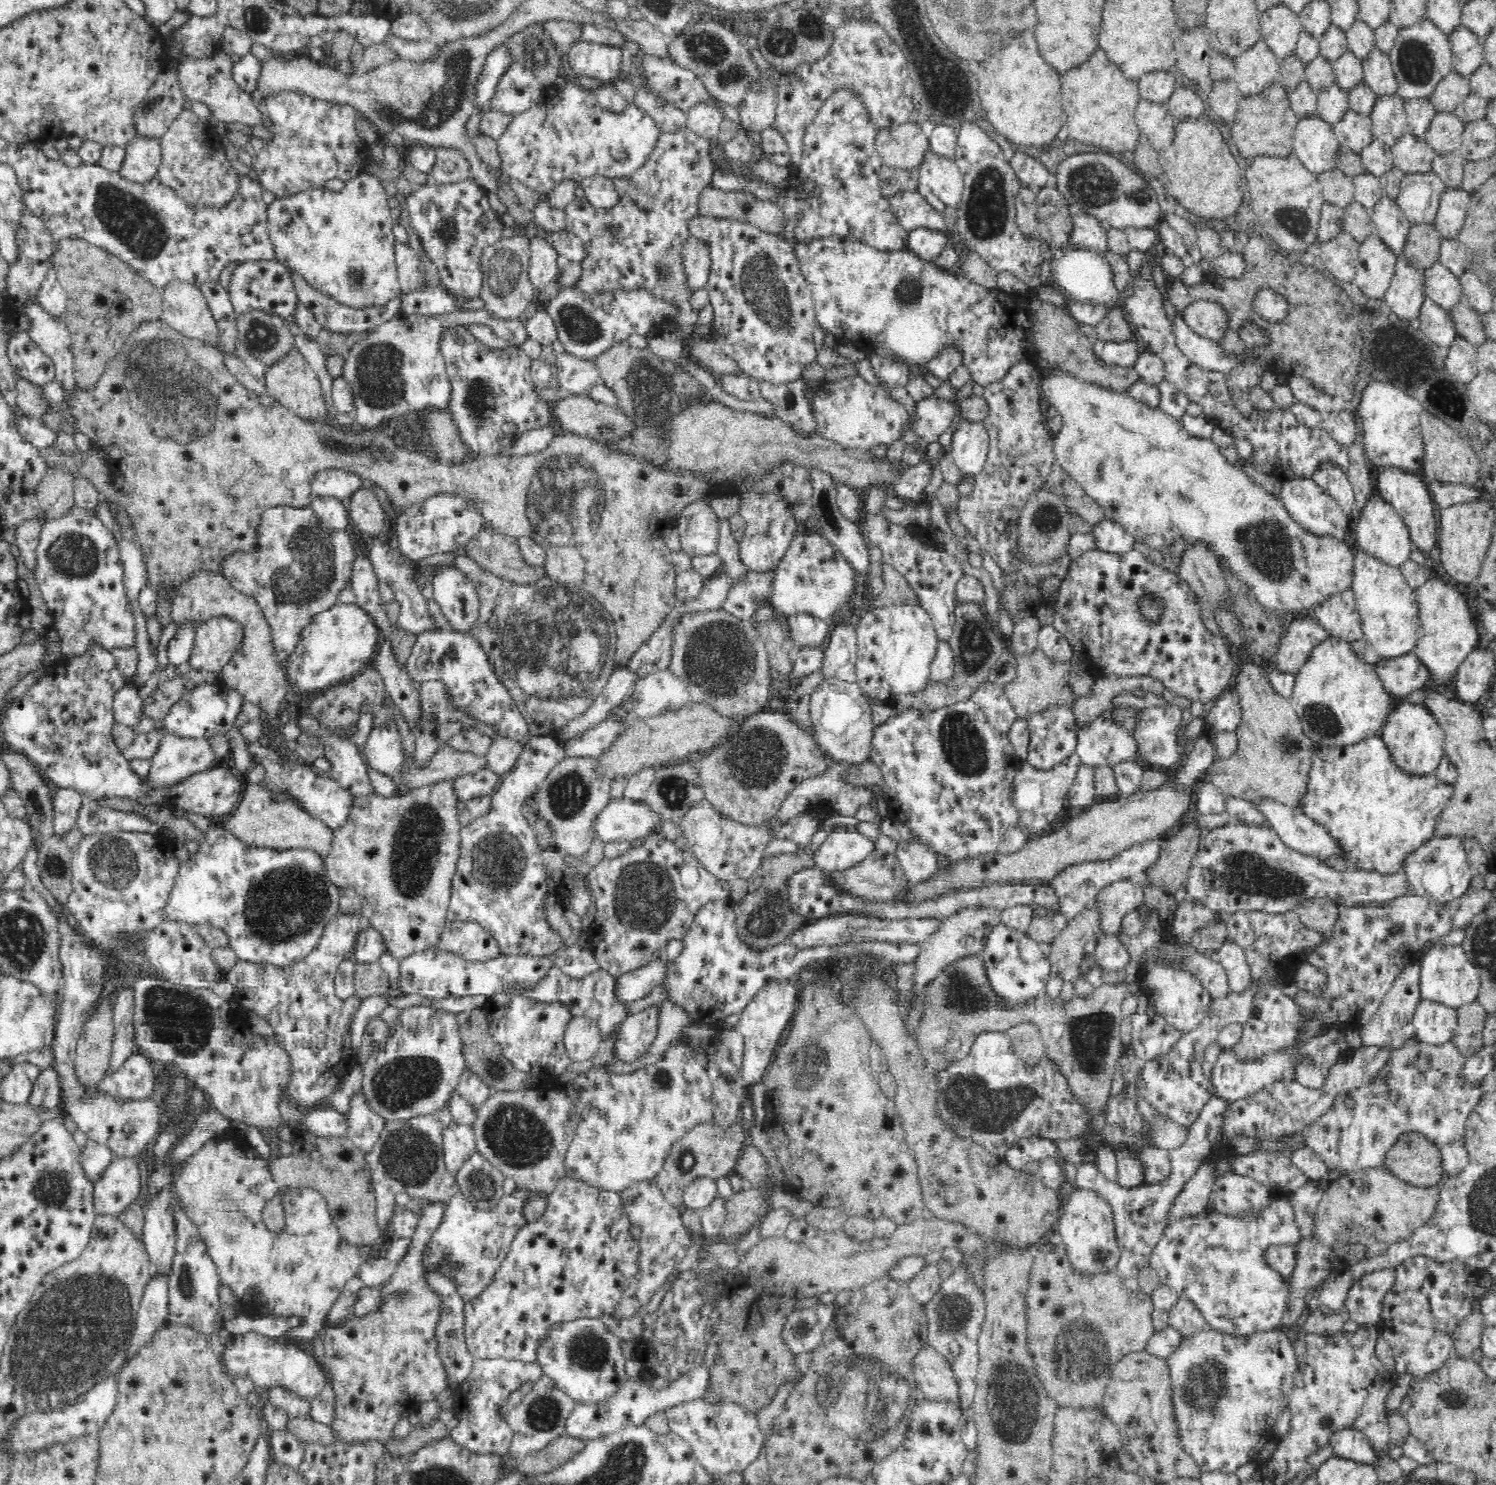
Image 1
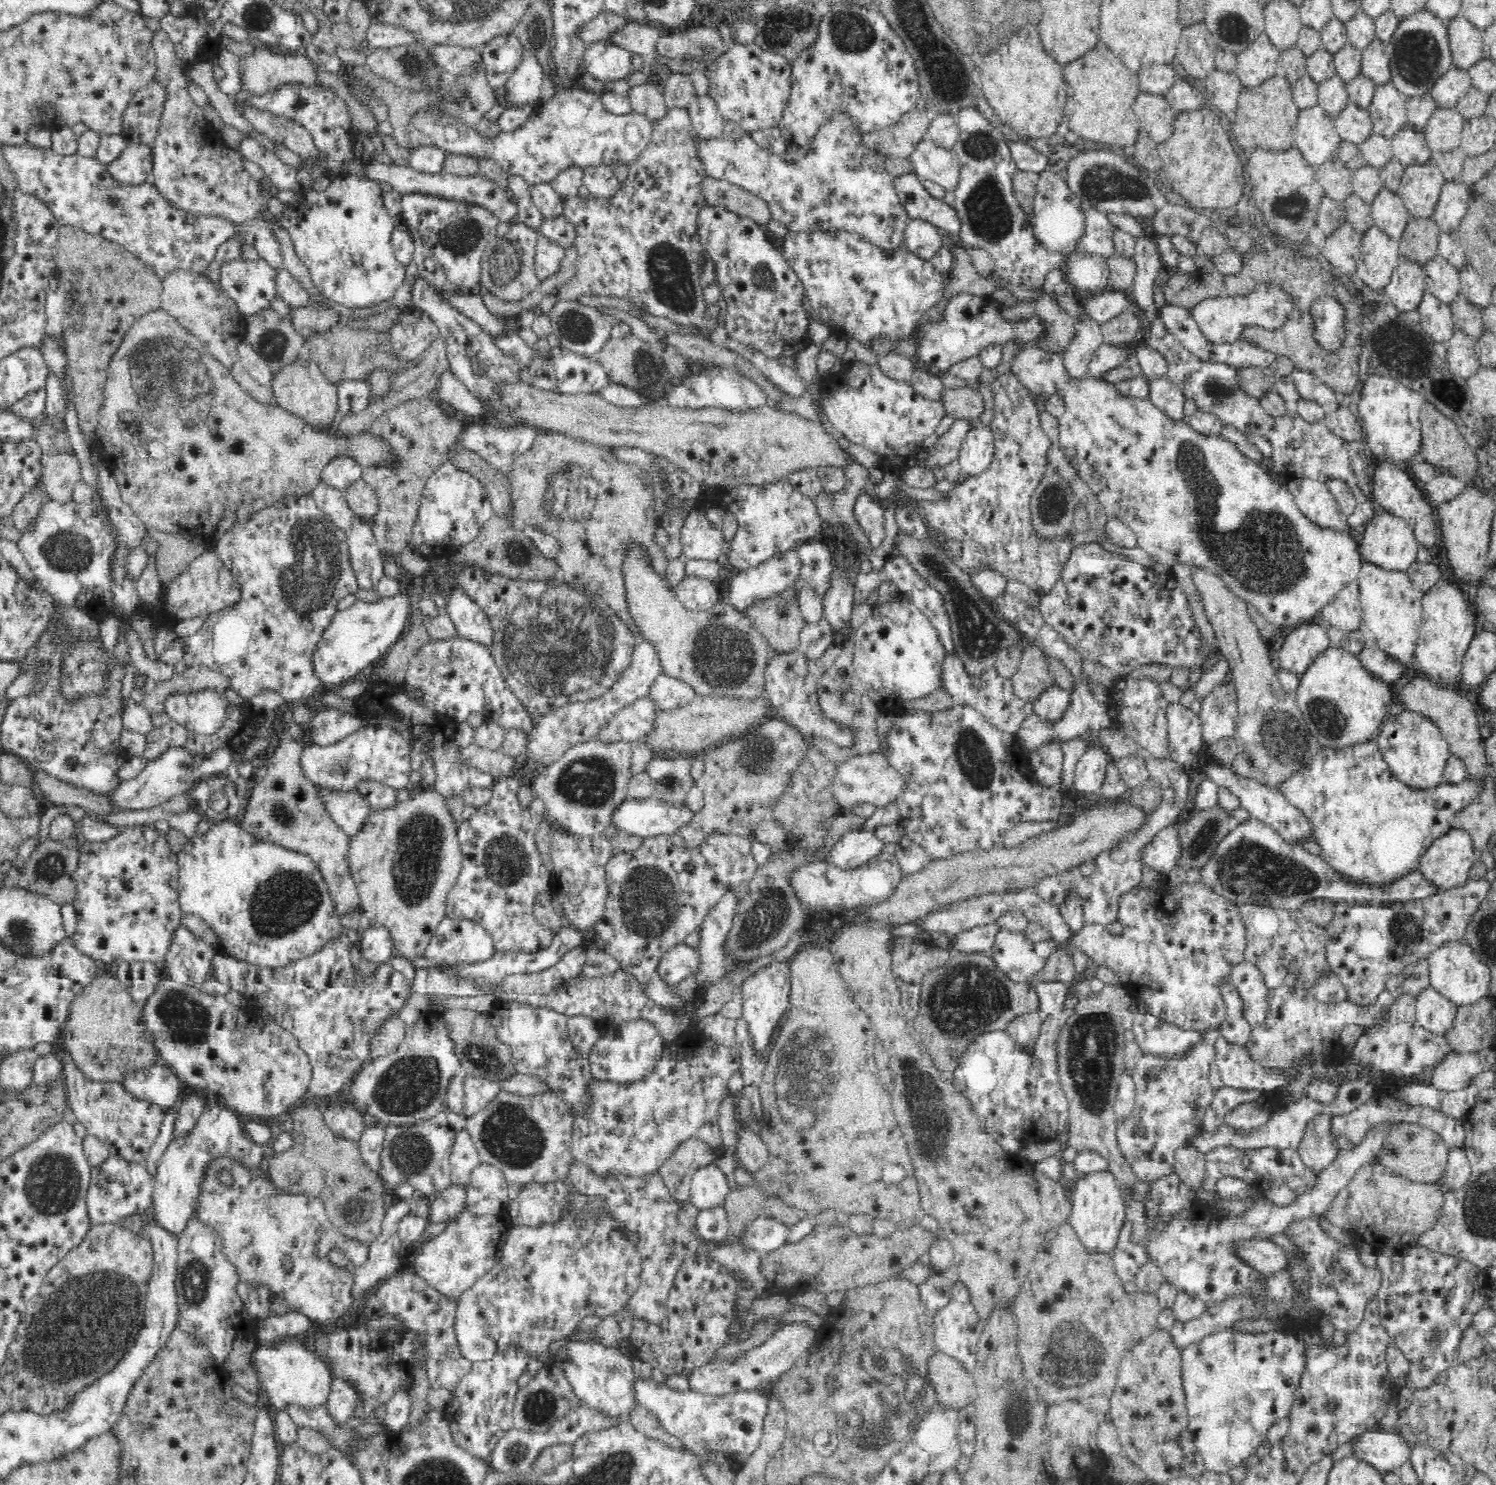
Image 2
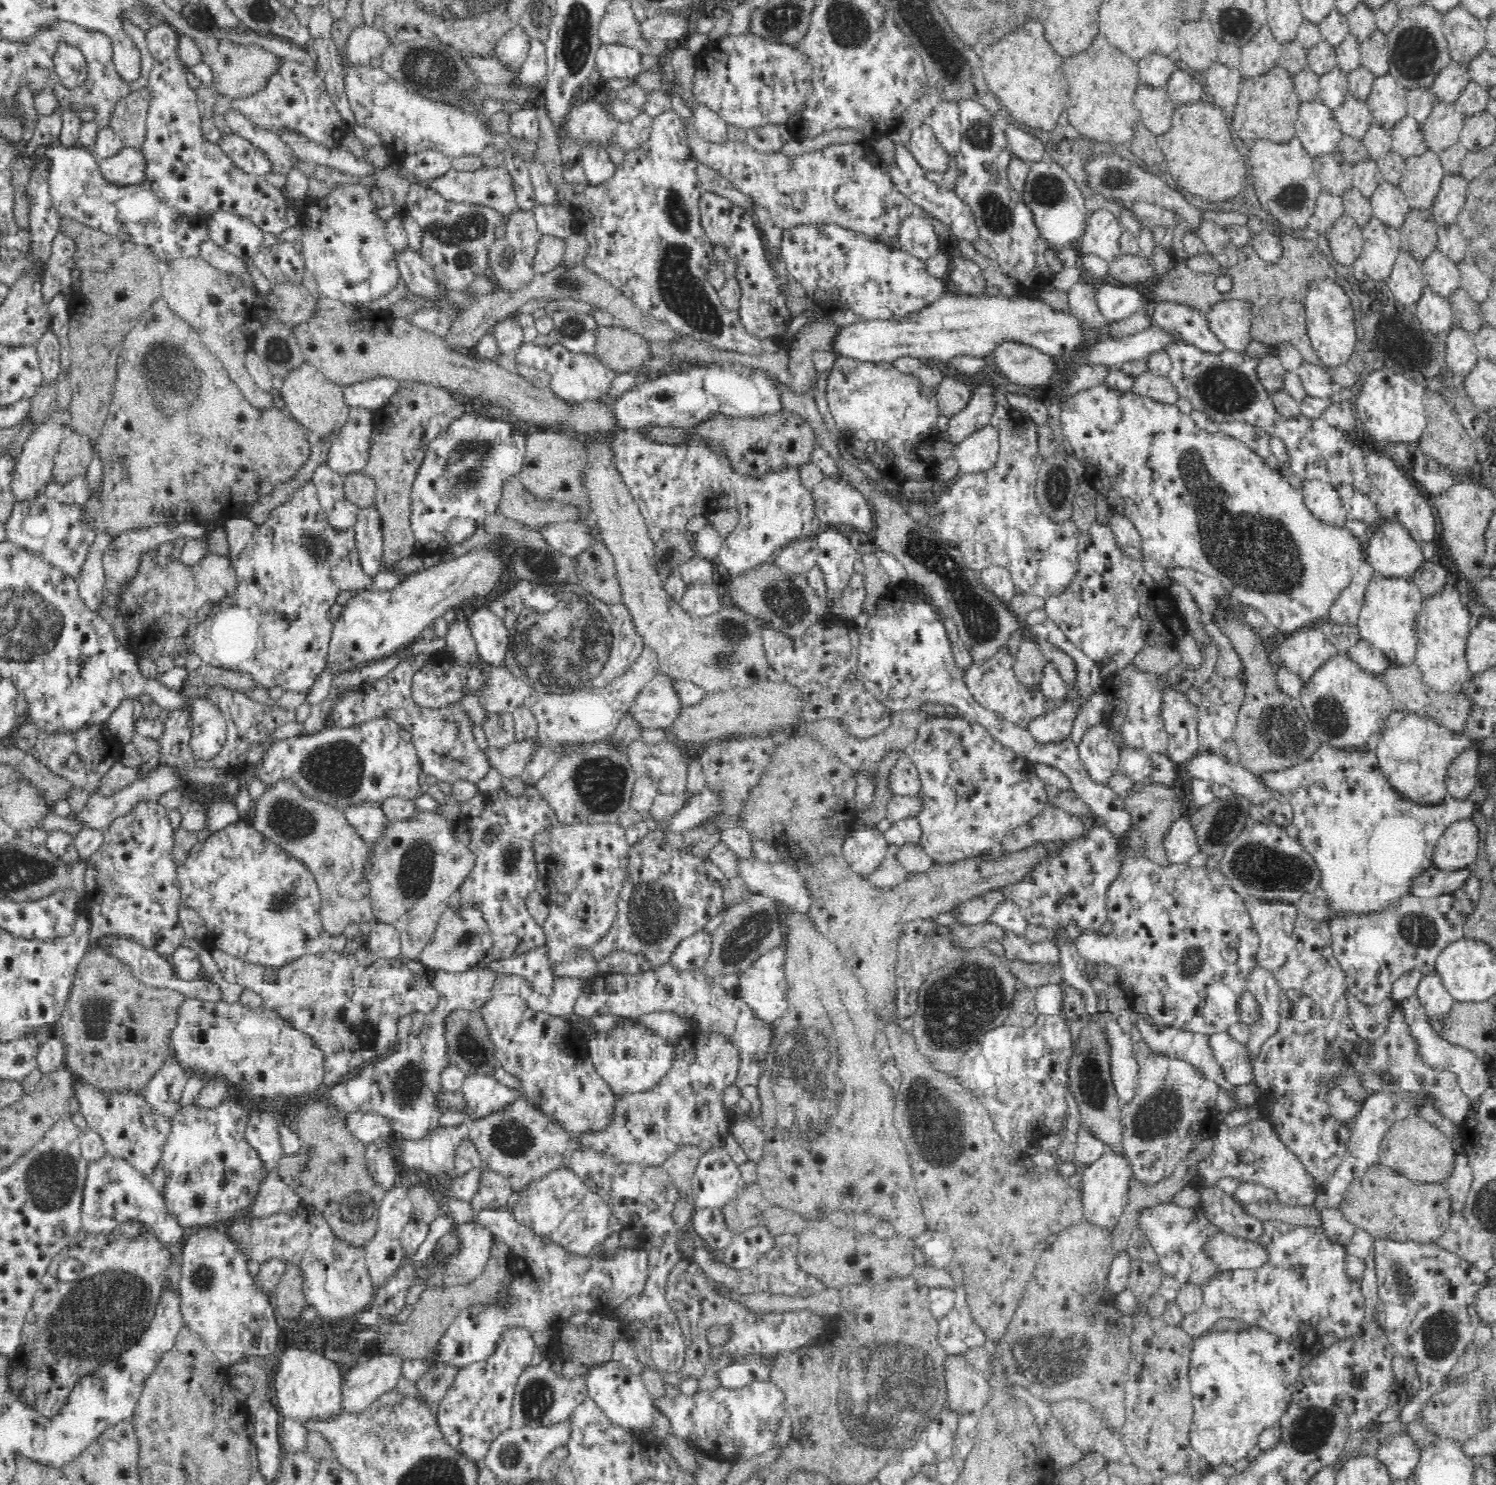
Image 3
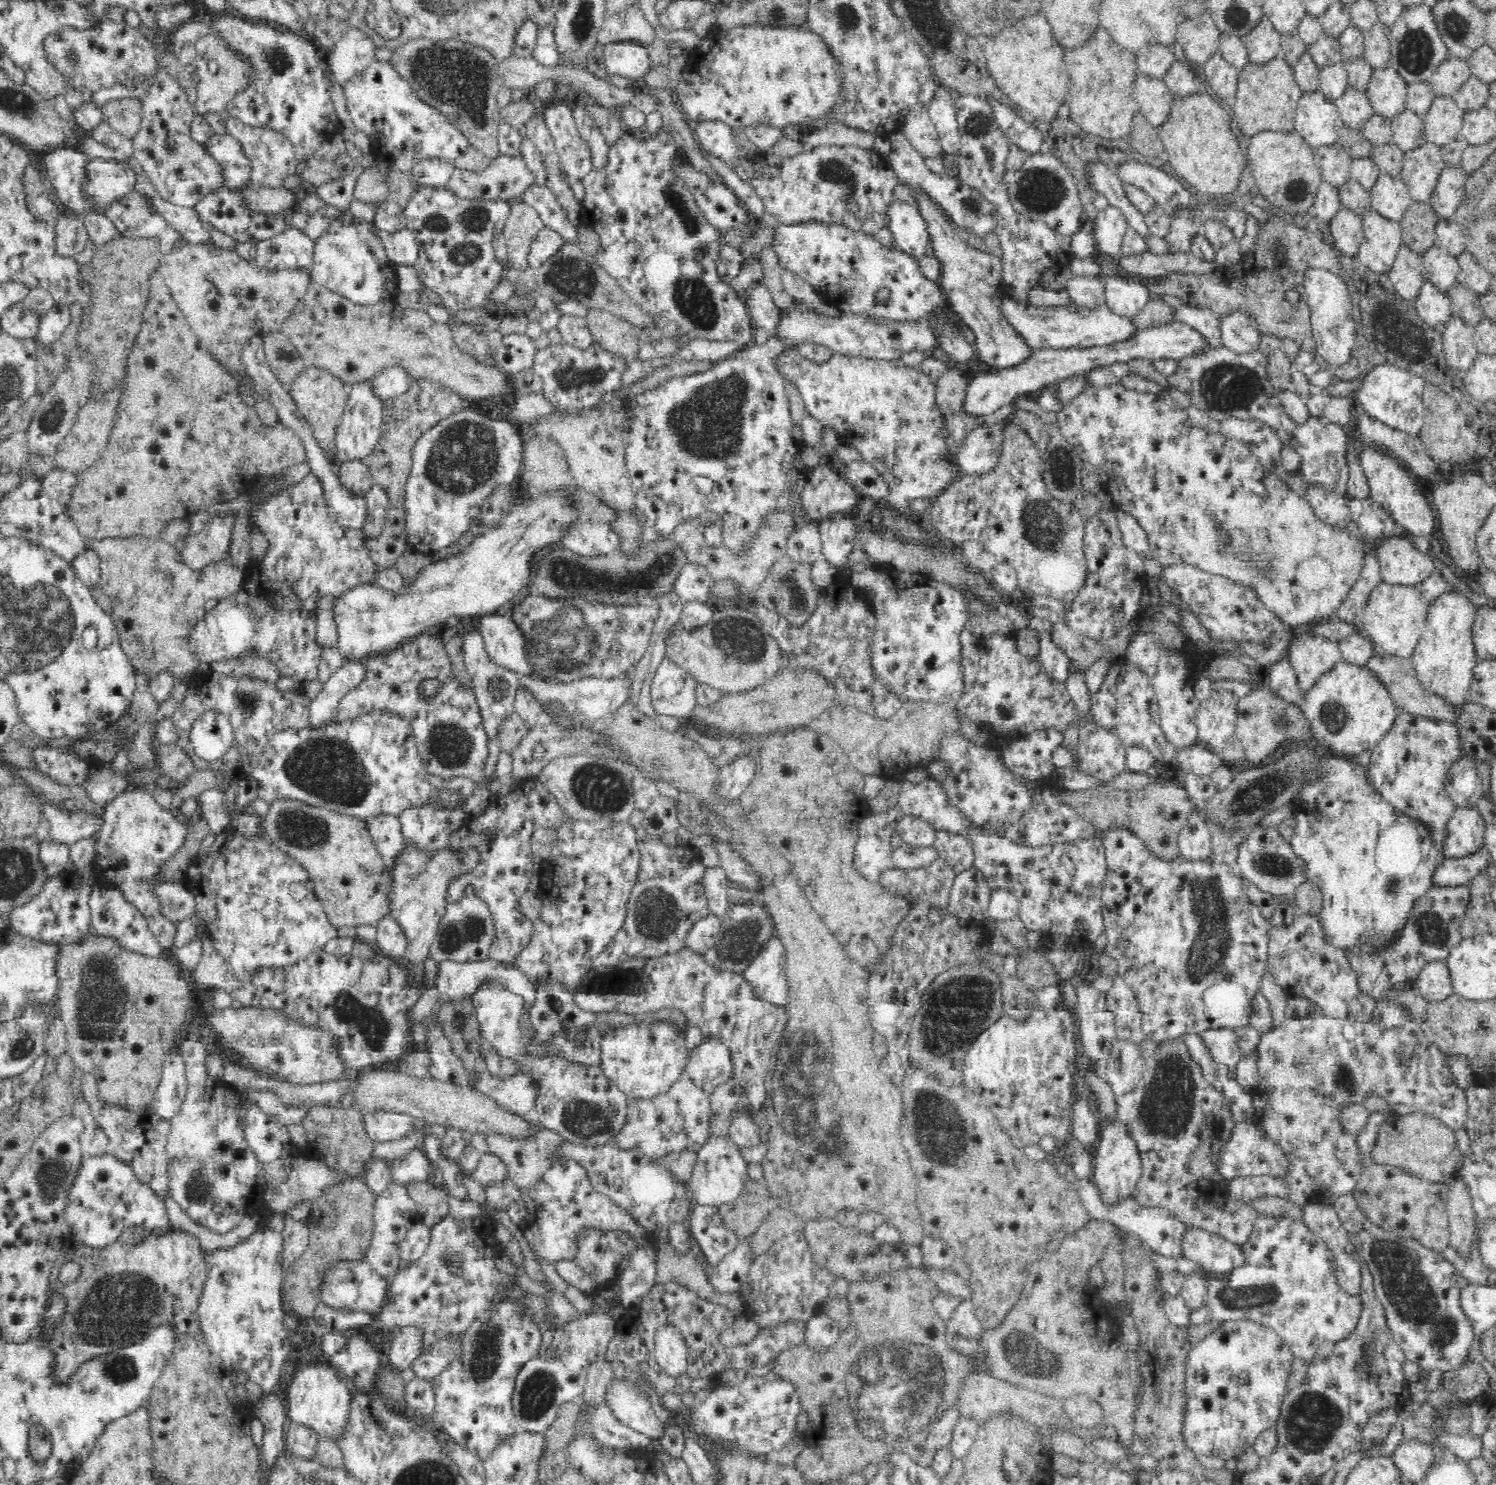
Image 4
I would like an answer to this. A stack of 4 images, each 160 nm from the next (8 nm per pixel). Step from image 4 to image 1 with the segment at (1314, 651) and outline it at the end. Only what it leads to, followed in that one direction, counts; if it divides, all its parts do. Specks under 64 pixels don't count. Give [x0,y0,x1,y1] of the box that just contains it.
[1275,617,1331,674]

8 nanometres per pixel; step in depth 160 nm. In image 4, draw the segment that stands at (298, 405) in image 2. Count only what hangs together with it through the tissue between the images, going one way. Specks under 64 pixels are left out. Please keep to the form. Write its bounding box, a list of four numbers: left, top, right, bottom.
[289,365,349,463]

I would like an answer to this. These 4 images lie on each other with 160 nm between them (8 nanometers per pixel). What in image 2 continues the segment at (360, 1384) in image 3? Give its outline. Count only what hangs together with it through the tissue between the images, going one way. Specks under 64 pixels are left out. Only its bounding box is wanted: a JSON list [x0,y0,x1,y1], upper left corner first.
[325,1377,362,1423]

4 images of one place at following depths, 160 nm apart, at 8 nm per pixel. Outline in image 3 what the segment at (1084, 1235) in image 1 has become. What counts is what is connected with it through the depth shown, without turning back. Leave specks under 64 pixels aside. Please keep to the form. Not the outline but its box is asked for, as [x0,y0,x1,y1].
[1080,1148,1133,1229]

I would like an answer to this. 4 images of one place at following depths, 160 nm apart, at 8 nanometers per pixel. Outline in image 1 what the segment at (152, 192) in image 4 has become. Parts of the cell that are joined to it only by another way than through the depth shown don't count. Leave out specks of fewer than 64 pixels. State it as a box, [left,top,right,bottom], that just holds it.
[228,259,298,322]

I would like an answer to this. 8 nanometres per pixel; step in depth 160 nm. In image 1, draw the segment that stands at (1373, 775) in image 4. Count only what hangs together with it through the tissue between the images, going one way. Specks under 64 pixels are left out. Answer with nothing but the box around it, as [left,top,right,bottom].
[1380,701,1445,776]

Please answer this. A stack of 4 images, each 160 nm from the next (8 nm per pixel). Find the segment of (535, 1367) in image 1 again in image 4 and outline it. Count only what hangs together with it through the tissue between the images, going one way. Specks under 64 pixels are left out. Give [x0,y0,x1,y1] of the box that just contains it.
[313,1214,543,1460]

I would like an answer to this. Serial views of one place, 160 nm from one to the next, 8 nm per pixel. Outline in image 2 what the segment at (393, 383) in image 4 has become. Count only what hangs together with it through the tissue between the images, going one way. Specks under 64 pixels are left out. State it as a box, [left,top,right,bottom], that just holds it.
[337,380,373,417]

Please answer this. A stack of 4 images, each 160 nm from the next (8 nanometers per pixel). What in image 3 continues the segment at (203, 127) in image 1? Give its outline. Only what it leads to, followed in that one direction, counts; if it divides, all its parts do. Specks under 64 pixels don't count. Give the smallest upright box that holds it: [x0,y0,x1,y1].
[141,23,288,236]

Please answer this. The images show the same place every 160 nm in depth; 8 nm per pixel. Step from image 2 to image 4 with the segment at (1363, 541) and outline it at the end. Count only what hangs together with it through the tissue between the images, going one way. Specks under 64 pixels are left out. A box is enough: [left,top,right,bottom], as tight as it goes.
[1375,538,1436,587]

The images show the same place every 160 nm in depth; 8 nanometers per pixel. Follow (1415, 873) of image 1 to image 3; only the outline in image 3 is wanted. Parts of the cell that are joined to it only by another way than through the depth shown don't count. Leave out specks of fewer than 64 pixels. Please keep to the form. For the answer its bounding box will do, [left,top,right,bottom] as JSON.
[1434,818,1480,869]

